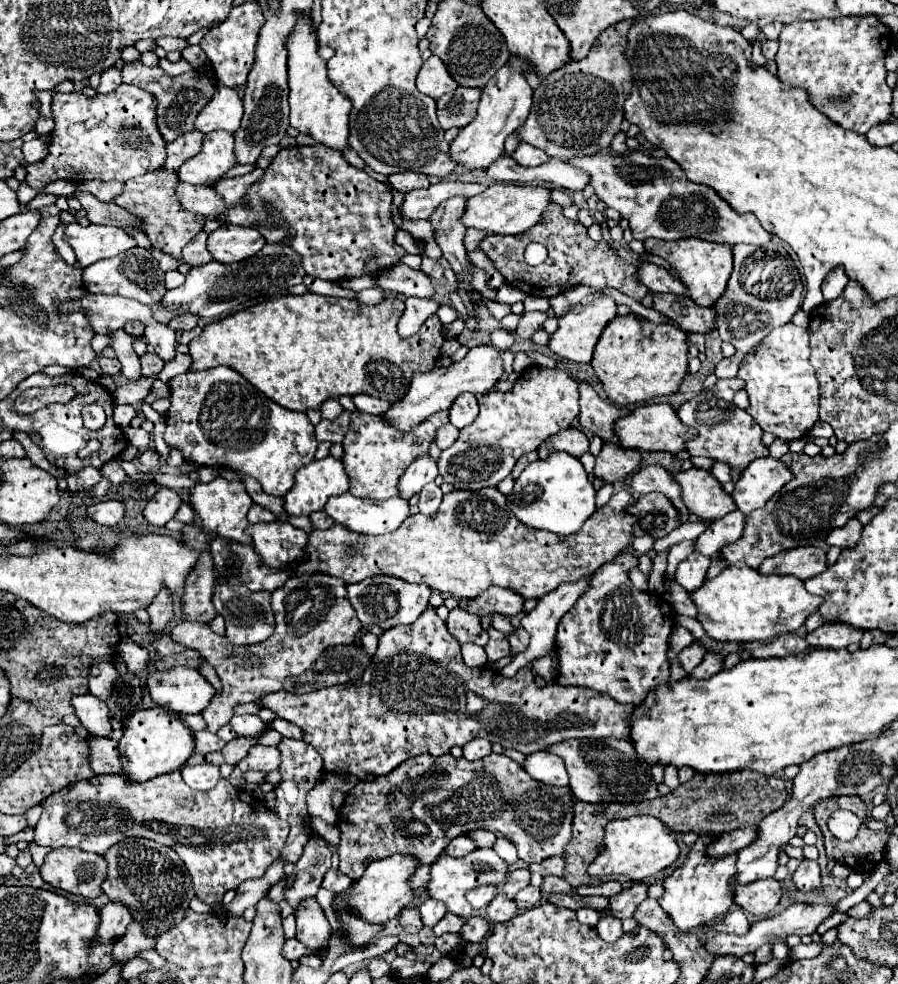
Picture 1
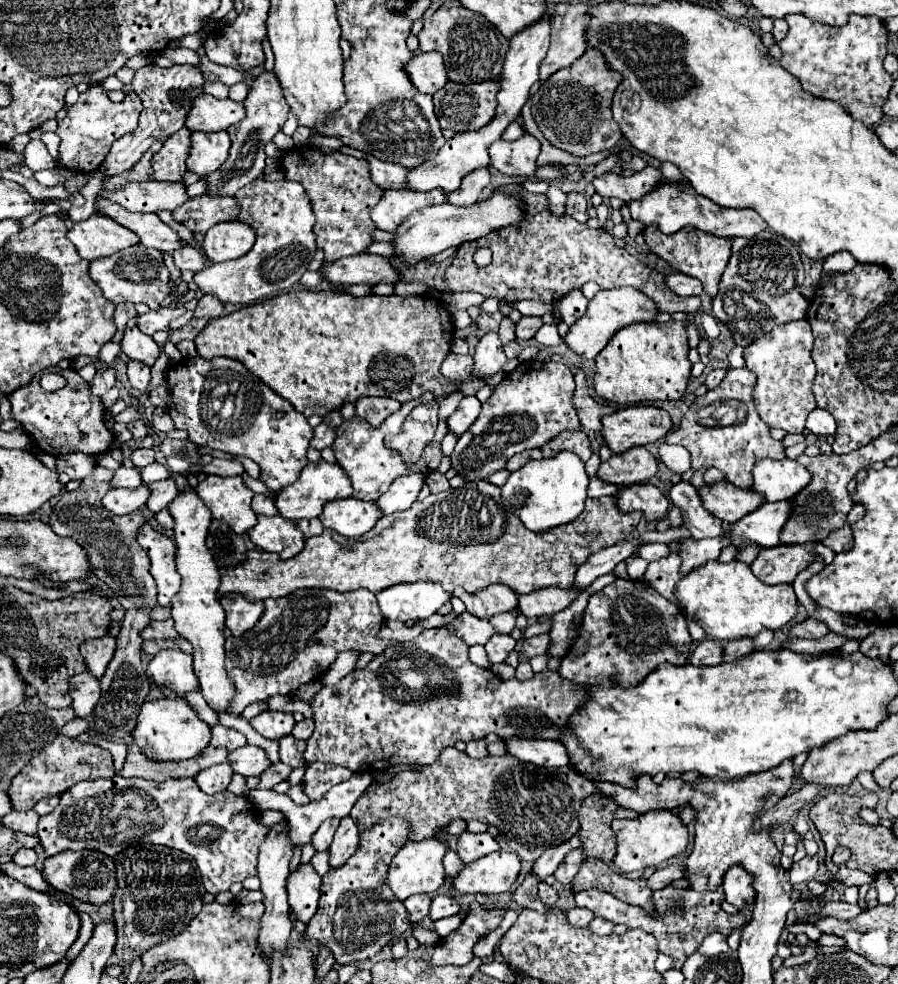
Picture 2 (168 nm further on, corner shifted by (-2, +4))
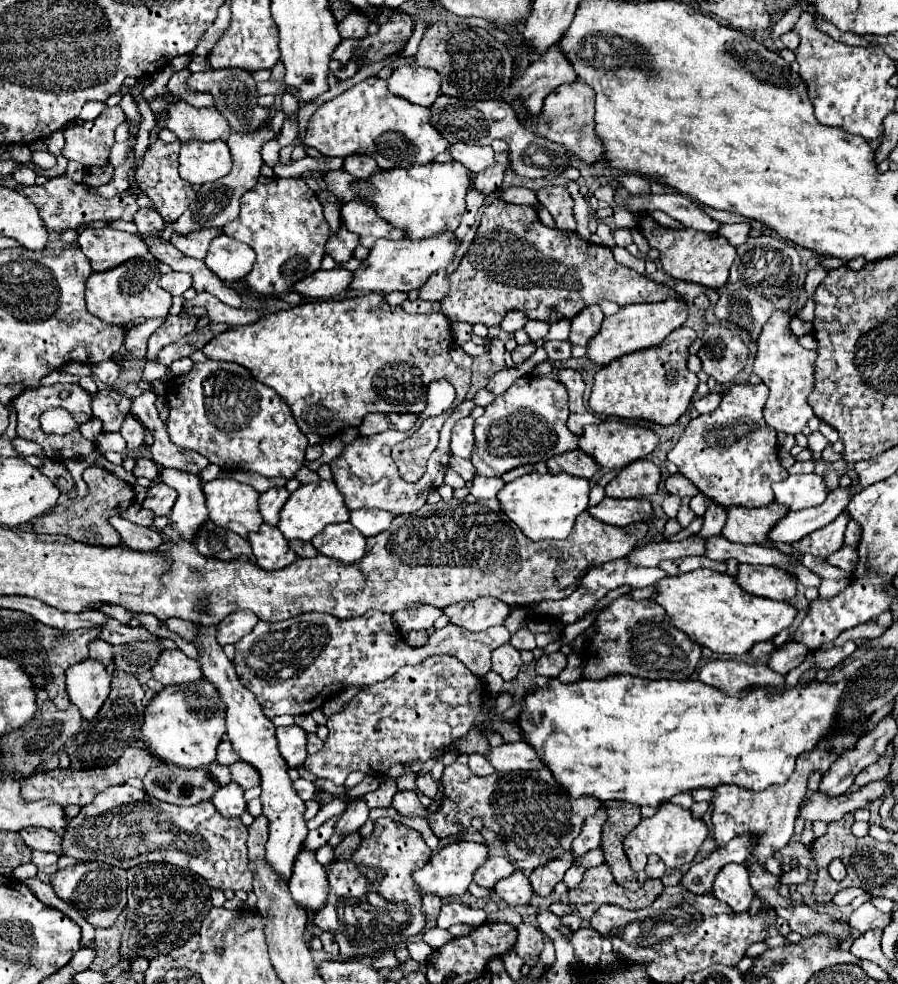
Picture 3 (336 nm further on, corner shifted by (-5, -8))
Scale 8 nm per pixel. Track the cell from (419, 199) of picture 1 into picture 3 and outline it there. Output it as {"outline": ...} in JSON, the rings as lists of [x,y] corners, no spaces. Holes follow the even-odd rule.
{"outline":[[[351,201],[341,207],[341,223],[347,227],[347,231],[359,235],[359,243],[363,247],[373,247],[377,239],[405,237],[401,229],[393,229],[393,225],[389,225],[387,221],[381,221],[381,217],[373,213],[373,207],[361,201]]]}

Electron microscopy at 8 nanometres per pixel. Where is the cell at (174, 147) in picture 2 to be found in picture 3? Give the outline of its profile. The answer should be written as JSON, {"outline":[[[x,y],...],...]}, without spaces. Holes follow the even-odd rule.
{"outline":[[[157,139],[155,143],[149,145],[149,149],[145,151],[145,155],[139,159],[137,167],[135,167],[135,181],[137,187],[141,189],[143,195],[147,195],[153,203],[153,207],[157,209],[157,213],[167,221],[173,223],[187,207],[189,203],[195,199],[195,191],[191,187],[191,183],[183,181],[177,173],[177,153],[179,153],[179,141],[175,143],[163,143],[161,139]]]}

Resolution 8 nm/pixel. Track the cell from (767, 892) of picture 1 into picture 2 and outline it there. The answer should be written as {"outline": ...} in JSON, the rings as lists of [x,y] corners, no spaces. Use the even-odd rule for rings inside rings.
{"outline":[[[734,865],[724,873],[722,887],[726,893],[726,901],[732,903],[738,911],[748,911],[756,901],[754,875],[740,865]]]}

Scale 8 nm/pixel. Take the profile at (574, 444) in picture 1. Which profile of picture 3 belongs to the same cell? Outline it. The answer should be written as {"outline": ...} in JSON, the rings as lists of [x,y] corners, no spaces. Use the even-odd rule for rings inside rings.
{"outline":[[[575,449],[573,453],[561,453],[561,457],[549,459],[547,467],[549,467],[549,473],[553,475],[569,473],[573,477],[583,477],[583,479],[591,479],[599,471],[597,463],[587,453],[581,453],[579,449]]]}

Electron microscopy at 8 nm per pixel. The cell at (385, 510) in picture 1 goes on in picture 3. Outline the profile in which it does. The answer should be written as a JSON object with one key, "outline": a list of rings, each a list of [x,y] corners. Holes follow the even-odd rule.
{"outline":[[[349,523],[341,525],[327,525],[321,535],[313,537],[313,547],[331,559],[337,559],[341,563],[355,563],[361,559],[365,551],[365,537],[353,529]]]}

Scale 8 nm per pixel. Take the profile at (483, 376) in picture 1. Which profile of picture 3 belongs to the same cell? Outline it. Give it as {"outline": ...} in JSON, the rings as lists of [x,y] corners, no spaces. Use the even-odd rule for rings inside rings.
{"outline":[[[493,339],[491,343],[489,343],[489,355],[491,355],[491,361],[495,363],[495,365],[505,365],[505,361],[503,361],[503,353],[505,353],[505,345],[503,345],[503,341],[501,339]]]}

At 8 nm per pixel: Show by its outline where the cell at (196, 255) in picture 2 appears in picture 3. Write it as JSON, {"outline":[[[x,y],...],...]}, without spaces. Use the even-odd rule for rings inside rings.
{"outline":[[[171,271],[167,275],[159,275],[159,287],[171,295],[183,295],[191,287],[191,277],[187,273]]]}

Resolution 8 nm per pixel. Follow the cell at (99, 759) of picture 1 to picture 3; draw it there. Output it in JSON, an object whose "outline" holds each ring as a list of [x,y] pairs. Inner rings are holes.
{"outline":[[[157,763],[143,779],[145,791],[165,803],[173,805],[197,805],[201,801],[207,801],[213,797],[213,793],[219,789],[215,781],[209,781],[209,775],[205,769],[177,769],[175,765],[169,763]]]}

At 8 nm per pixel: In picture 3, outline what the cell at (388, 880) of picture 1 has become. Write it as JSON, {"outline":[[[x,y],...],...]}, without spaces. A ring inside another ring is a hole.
{"outline":[[[473,841],[449,843],[435,857],[431,857],[429,863],[413,875],[413,879],[421,887],[423,895],[425,893],[437,893],[441,899],[459,897],[473,883],[473,873],[487,861],[487,857],[489,857],[489,847],[483,843],[473,843]]]}

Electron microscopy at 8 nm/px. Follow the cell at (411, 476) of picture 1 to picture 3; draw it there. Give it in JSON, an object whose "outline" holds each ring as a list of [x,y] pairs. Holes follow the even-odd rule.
{"outline":[[[369,509],[369,511],[351,511],[351,519],[349,519],[359,531],[363,537],[373,537],[381,531],[385,531],[391,521],[393,521],[393,515],[381,511],[381,509]]]}

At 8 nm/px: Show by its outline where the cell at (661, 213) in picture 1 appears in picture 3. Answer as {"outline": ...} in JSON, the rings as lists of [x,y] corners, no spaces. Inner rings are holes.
{"outline":[[[737,223],[737,225],[721,225],[719,235],[723,235],[733,247],[741,245],[743,241],[749,239],[751,235],[751,227],[747,223]]]}

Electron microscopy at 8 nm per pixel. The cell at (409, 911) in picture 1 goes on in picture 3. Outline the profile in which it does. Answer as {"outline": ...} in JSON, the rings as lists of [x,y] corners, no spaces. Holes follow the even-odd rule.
{"outline":[[[433,893],[423,895],[423,913],[425,913],[427,917],[437,917],[439,909],[441,909],[441,897],[437,897],[437,895],[433,895]]]}

